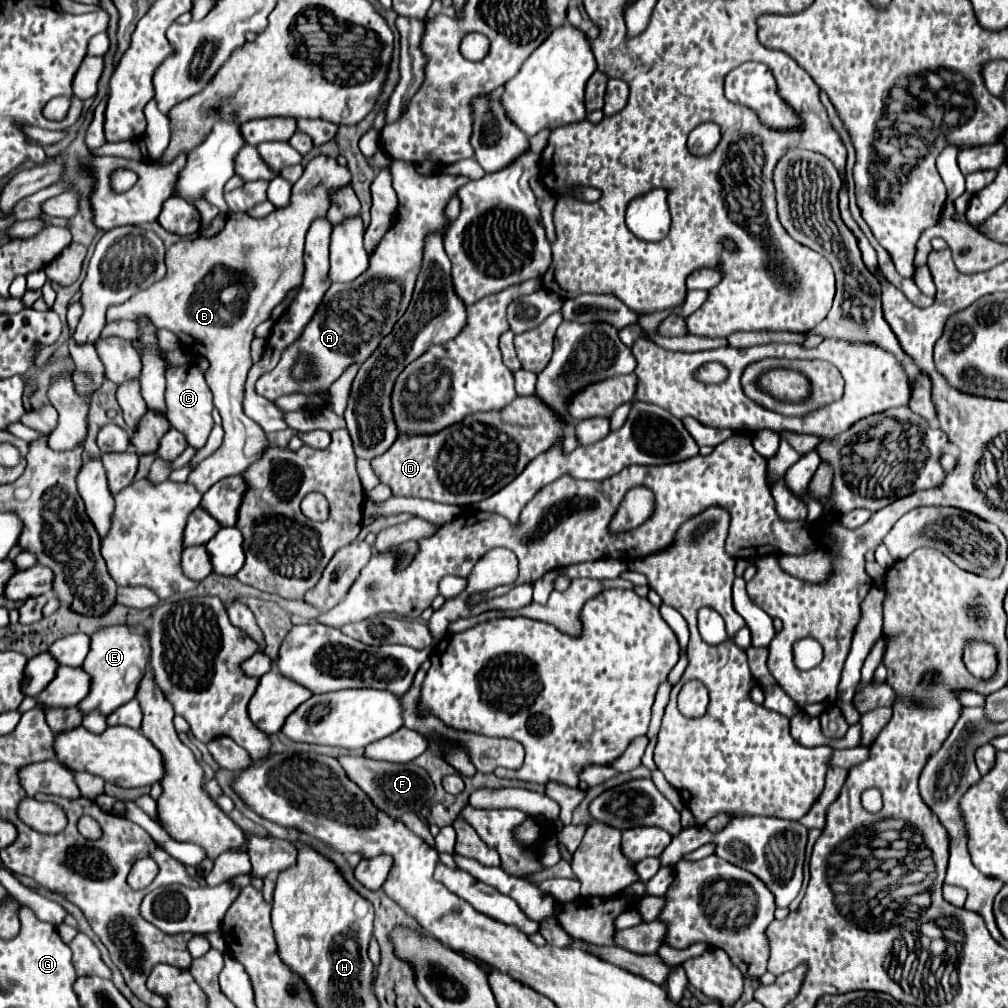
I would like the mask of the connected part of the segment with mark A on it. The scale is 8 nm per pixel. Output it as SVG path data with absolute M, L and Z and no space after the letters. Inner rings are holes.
M398 160L390 162L392 186L398 196L398 220L378 244L370 256L370 266L364 274L348 284L332 284L324 294L316 314L304 328L302 336L290 344L276 366L276 370L264 374L256 382L256 392L268 400L276 400L286 394L320 394L330 388L340 374L352 366L362 364L378 348L380 340L392 332L398 318L406 312L412 298L412 288L422 264L424 236L432 230L444 230L444 208L456 190L470 182L466 176L450 176L444 172L418 174L414 164L404 164ZM298 354L310 354L316 364L318 378L310 382L296 382L290 376L290 366Z

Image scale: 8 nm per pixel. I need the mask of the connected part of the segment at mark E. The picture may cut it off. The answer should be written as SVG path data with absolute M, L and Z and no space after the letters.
M110 626L102 628L92 636L90 642L90 652L82 664L82 670L90 676L90 692L88 696L78 704L82 714L100 710L102 716L112 714L116 708L126 704L128 700L134 698L138 682L144 676L144 670L148 666L146 650L144 650L144 640L146 636L132 634L128 626Z

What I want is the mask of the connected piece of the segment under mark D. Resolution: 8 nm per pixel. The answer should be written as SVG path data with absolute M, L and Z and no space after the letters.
M518 396L502 410L468 414L458 424L436 434L402 432L384 454L372 460L372 470L382 484L392 488L394 496L476 506L510 484L530 460L556 442L556 436L564 436L560 424L556 424L556 416L536 396Z

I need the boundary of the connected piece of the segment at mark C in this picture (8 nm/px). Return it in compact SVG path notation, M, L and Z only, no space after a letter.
M176 366L166 368L166 406L168 406L168 422L172 428L180 430L188 444L194 448L202 448L206 438L214 426L212 422L212 392L204 380L204 374L198 366Z

